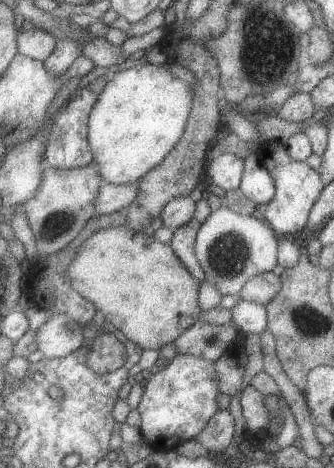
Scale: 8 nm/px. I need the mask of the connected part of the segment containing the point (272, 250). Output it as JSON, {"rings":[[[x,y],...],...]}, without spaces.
{"rings":[[[221,205],[217,210],[211,211],[197,229],[193,252],[205,280],[209,280],[222,296],[233,296],[238,294],[249,278],[271,272],[277,264],[279,239],[265,222],[260,222],[252,215],[240,215]]]}

